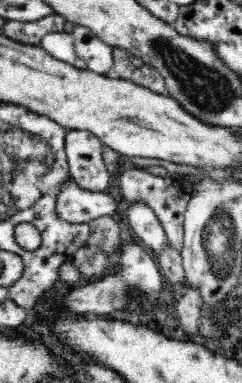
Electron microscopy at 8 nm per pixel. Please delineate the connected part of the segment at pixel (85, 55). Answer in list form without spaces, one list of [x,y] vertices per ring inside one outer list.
[[[76,25],[71,36],[75,43],[75,52],[86,62],[87,70],[103,76],[111,76],[113,47],[97,38],[88,27]]]

